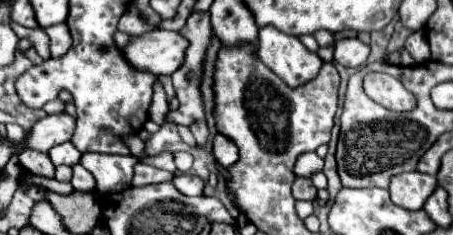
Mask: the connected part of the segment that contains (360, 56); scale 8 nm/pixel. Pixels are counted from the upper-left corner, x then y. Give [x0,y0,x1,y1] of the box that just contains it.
[334,39,370,67]

